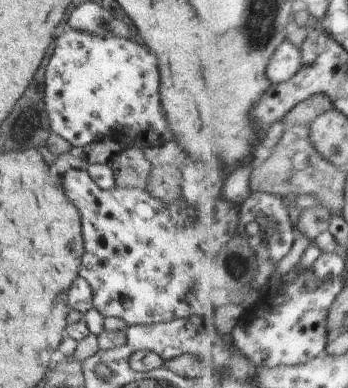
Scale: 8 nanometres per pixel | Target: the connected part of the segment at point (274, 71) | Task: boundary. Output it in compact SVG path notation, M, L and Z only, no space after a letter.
M287 40L274 55L269 66L269 77L272 84L280 84L293 79L302 69L303 53L300 46Z

